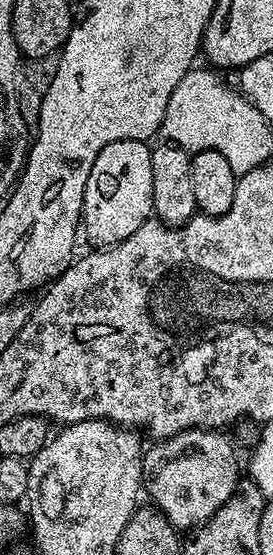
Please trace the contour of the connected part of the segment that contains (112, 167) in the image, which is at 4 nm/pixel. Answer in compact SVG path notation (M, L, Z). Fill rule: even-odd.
M144 140L112 142L100 150L96 162L92 162L92 174L88 174L88 186L84 186L82 222L84 236L94 246L109 246L124 242L128 234L136 234L144 222L151 219L152 202L152 154L151 145Z

